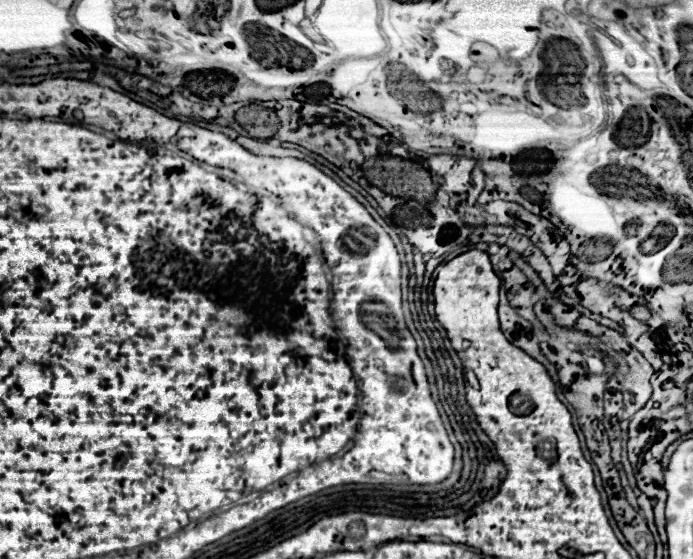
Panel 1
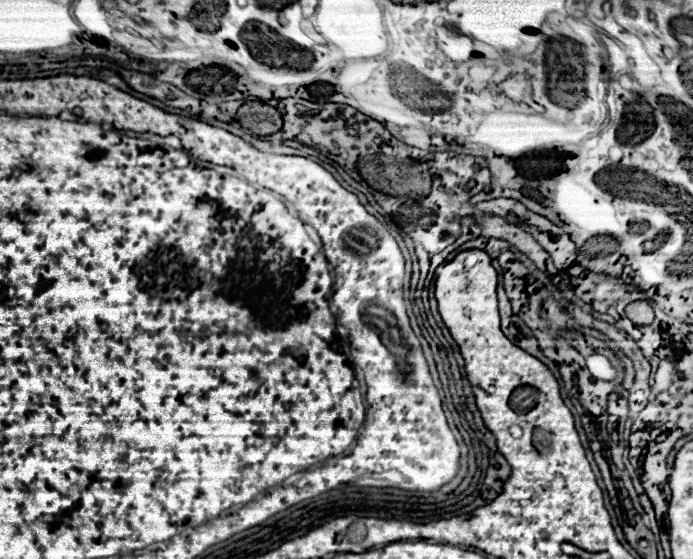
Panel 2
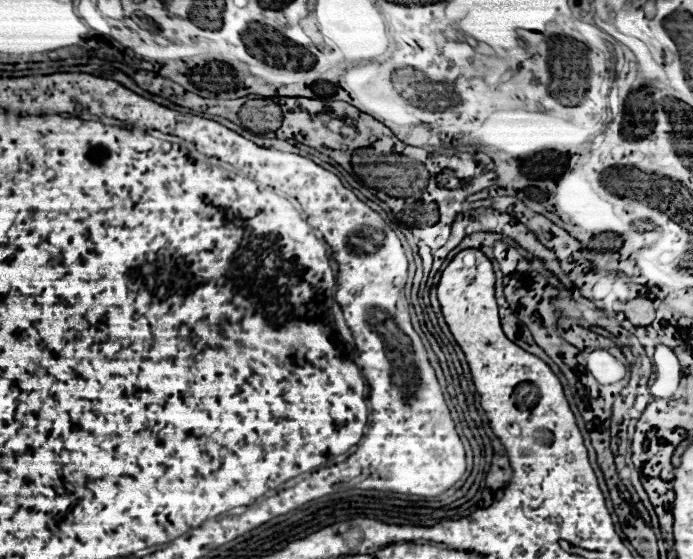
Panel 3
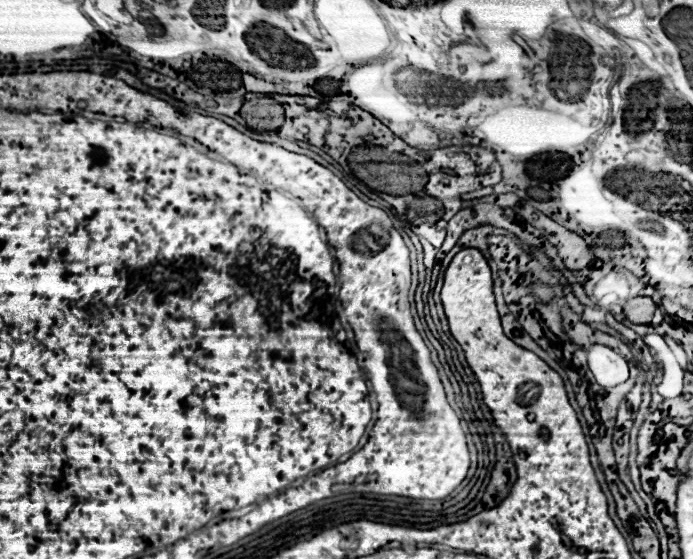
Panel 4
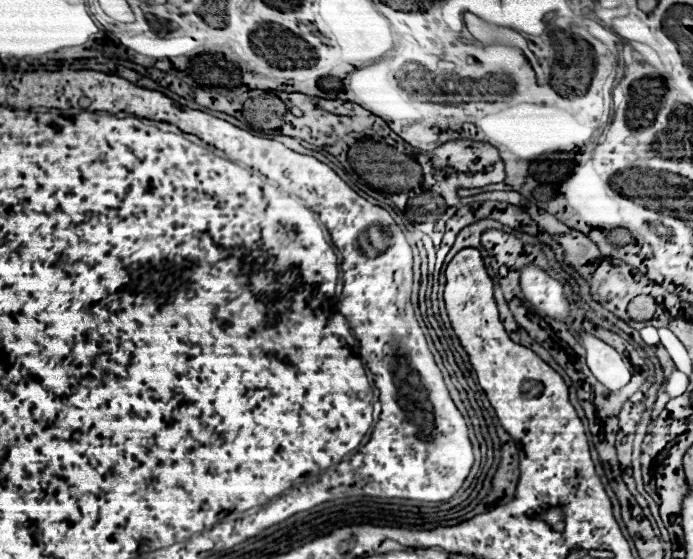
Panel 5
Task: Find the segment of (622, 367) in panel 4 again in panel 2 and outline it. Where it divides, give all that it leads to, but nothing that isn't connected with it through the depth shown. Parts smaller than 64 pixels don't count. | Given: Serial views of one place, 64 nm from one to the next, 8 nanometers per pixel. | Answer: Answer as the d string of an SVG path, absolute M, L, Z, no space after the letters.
M600 354L588 356L586 364L588 364L588 370L592 372L594 378L600 378L600 380L614 380L616 378L616 368L610 364L608 358L604 358Z

